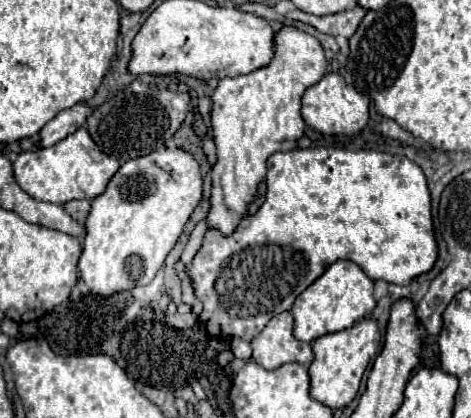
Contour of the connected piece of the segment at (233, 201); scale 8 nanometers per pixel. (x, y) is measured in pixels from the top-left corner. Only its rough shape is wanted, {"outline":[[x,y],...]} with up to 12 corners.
{"outline":[[282,25],[274,57],[220,79],[208,225],[232,233],[266,159],[304,133],[320,41]]}

